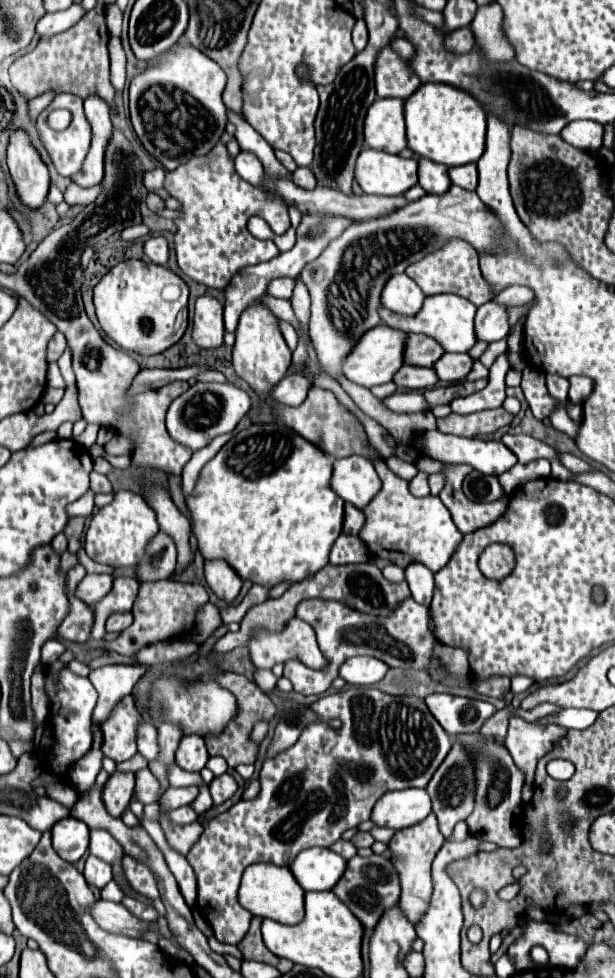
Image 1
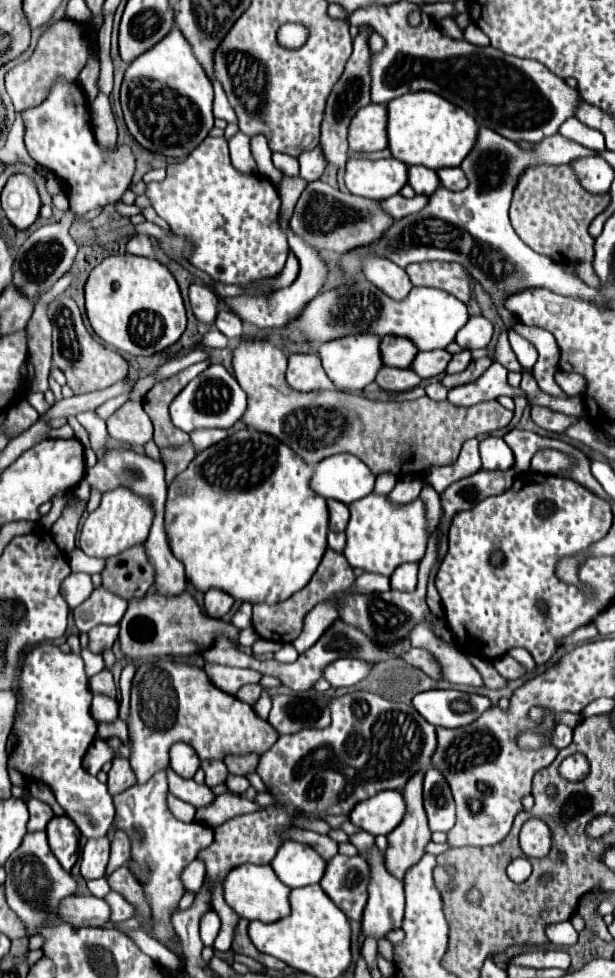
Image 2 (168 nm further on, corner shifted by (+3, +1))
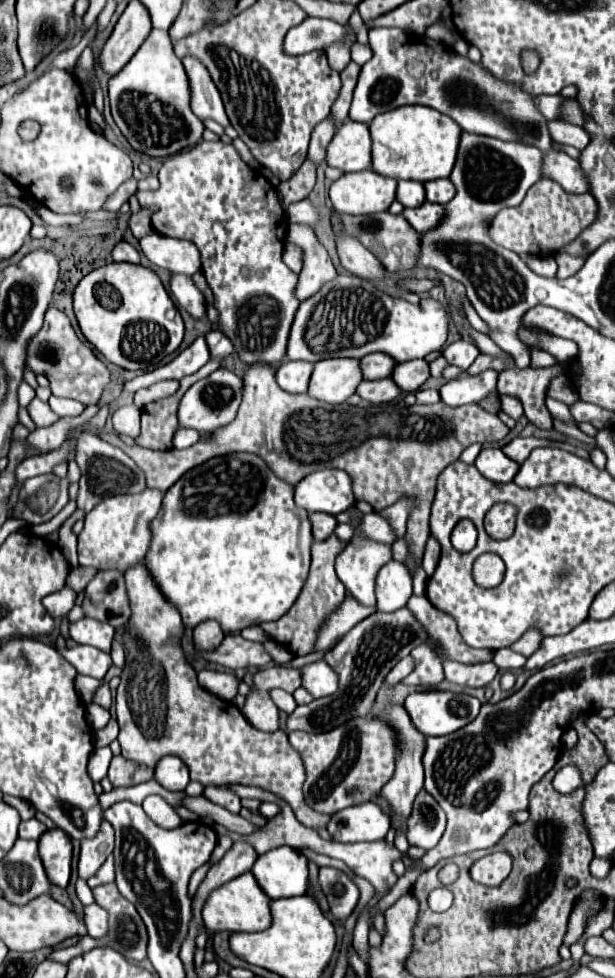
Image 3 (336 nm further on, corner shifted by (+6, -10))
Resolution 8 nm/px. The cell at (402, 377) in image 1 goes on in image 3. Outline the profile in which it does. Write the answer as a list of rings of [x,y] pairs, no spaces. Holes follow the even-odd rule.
[[[382,378],[382,380],[364,380],[356,392],[372,404],[384,404],[392,402],[402,390],[398,390],[392,378]]]

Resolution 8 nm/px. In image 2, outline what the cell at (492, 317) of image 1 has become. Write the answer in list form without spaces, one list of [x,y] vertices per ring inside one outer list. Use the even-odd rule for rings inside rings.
[[[477,315],[477,317],[471,317],[463,329],[459,329],[455,343],[461,349],[473,351],[473,349],[485,349],[489,345],[491,337],[493,337],[491,321],[487,321],[483,315]]]

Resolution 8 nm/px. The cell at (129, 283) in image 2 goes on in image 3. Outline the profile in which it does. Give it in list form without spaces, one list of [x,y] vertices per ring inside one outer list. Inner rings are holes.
[[[106,264],[86,274],[74,290],[74,314],[84,338],[124,370],[150,370],[184,338],[184,322],[158,274],[140,264]]]

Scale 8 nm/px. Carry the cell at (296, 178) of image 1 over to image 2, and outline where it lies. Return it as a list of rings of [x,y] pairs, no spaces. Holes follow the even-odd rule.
[[[321,145],[311,149],[311,151],[305,151],[301,157],[299,157],[299,163],[301,163],[301,177],[305,181],[317,181],[327,165],[325,161],[325,155],[321,151]]]

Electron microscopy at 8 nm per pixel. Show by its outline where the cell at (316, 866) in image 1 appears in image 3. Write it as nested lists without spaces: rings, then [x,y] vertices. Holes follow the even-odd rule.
[[[278,846],[262,854],[254,862],[252,874],[274,900],[302,896],[308,890],[308,858],[290,846]]]

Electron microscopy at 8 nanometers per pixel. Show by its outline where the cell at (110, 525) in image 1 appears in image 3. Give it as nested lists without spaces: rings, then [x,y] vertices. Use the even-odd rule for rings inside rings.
[[[144,490],[142,494],[122,494],[110,496],[94,506],[84,518],[84,530],[78,534],[78,558],[82,566],[92,566],[96,570],[126,570],[128,566],[144,560],[150,548],[152,532],[150,522],[160,512],[162,504],[160,490]]]

